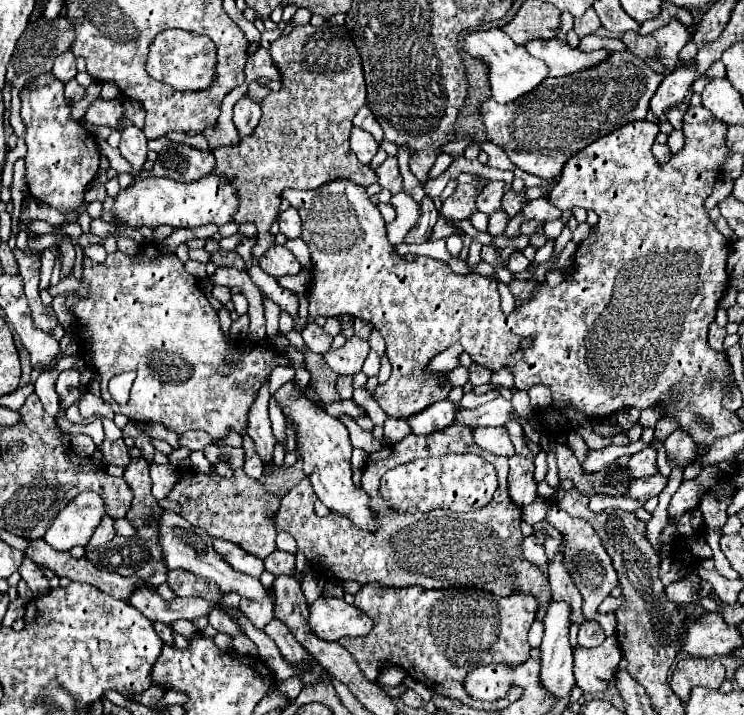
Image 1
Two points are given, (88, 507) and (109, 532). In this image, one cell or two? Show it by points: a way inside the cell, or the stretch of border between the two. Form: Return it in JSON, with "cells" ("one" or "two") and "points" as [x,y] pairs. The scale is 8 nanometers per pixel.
{"cells":"two","points":[[85,548],[86,542],[89,542],[93,531],[106,514]]}

